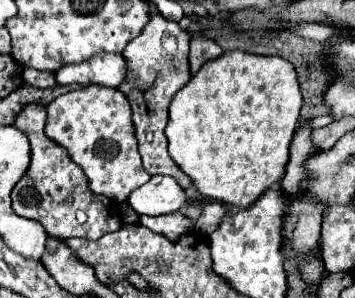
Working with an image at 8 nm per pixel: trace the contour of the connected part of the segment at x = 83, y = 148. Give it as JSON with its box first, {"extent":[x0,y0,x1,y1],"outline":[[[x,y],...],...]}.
{"extent":[46,85,150,203],"outline":[[[90,85],[72,93],[64,93],[46,105],[46,137],[68,151],[68,157],[82,167],[90,181],[90,191],[118,203],[144,185],[150,175],[144,171],[136,147],[132,109],[118,89]]]}

